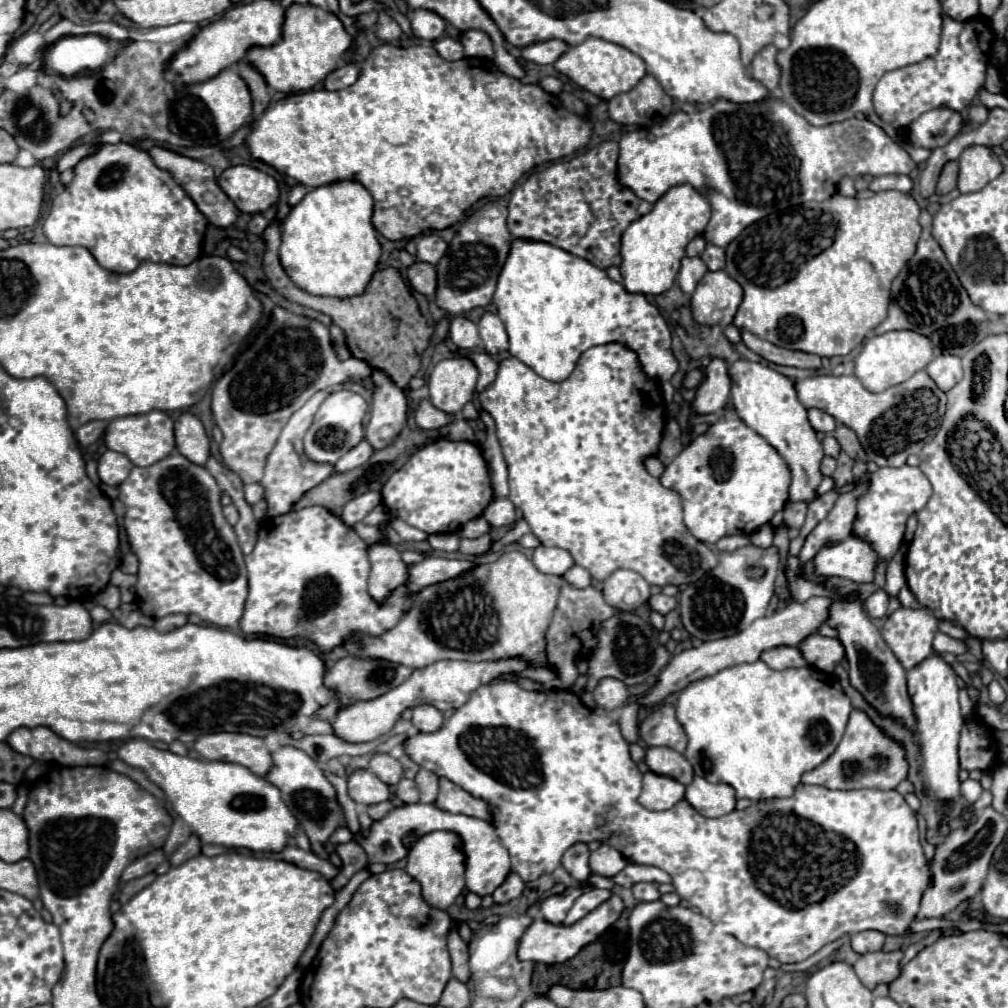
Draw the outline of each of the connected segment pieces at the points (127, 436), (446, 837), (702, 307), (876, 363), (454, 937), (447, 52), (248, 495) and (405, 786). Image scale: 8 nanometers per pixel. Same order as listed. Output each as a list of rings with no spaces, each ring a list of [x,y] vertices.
[[[149,411],[145,415],[129,415],[129,417],[111,419],[105,429],[105,445],[111,451],[127,455],[133,465],[149,467],[149,465],[161,461],[165,455],[169,455],[175,449],[173,421],[163,411]]]
[[[433,831],[423,835],[409,847],[405,871],[423,887],[423,899],[439,909],[447,909],[465,887],[465,853],[463,841],[453,831]]]
[[[707,271],[691,295],[691,309],[695,321],[703,325],[727,327],[741,301],[743,289],[735,279],[731,279],[725,271]]]
[[[889,331],[883,335],[873,335],[865,341],[861,353],[855,357],[855,375],[869,391],[885,391],[887,387],[899,385],[913,373],[925,369],[933,359],[933,343],[915,331]]]
[[[453,927],[449,937],[447,937],[447,945],[449,945],[449,955],[451,955],[451,963],[453,963],[453,977],[467,983],[471,977],[469,971],[469,949],[467,943],[459,937],[457,929]]]
[[[441,37],[435,41],[435,49],[437,53],[445,59],[445,61],[457,61],[457,59],[463,59],[465,53],[463,53],[463,47],[457,39],[451,39],[451,37]]]
[[[251,483],[251,485],[245,485],[245,499],[249,505],[255,505],[257,501],[263,499],[263,487],[261,483]]]
[[[401,779],[397,783],[397,797],[403,799],[405,803],[419,803],[419,789],[413,779]]]

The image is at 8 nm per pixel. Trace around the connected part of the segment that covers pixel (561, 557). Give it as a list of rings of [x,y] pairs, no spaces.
[[[539,545],[533,551],[533,563],[541,573],[549,573],[557,577],[563,577],[575,565],[569,551],[559,547],[545,547],[545,545]]]

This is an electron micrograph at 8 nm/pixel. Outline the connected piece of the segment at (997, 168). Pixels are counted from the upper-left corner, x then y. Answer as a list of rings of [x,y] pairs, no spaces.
[[[967,147],[959,157],[959,183],[961,193],[981,191],[989,181],[1003,173],[999,157],[989,147]]]

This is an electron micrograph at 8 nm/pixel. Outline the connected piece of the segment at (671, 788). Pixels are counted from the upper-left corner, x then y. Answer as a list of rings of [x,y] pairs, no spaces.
[[[647,771],[643,775],[643,791],[639,803],[649,811],[667,811],[685,797],[685,785],[675,779]]]

